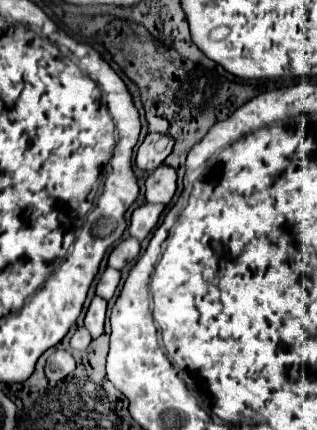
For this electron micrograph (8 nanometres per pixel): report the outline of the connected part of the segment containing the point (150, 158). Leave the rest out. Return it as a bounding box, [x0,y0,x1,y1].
[135,132,173,172]

